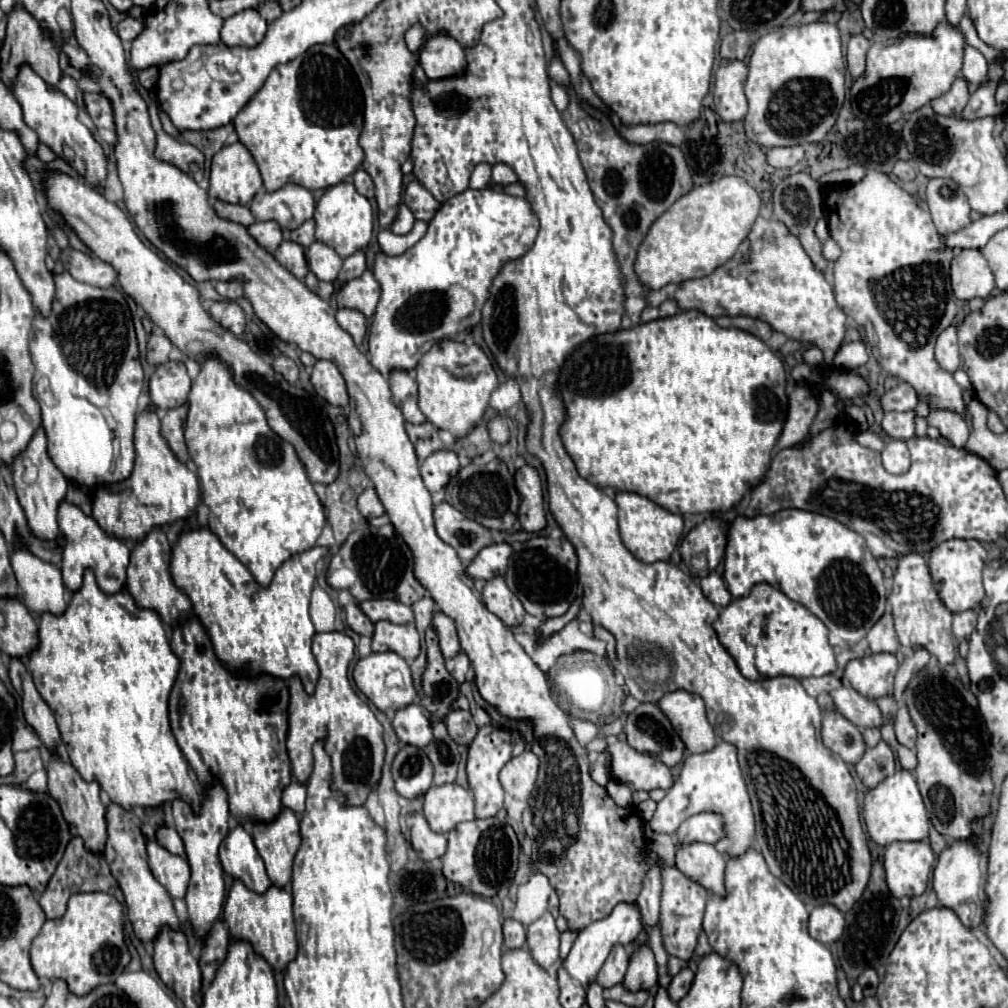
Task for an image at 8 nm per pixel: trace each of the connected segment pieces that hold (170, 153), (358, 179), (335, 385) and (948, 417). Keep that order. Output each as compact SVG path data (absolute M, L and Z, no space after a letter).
M151 97L151 105L149 105L149 113L151 113L151 125L157 133L157 149L155 149L155 157L161 161L167 161L175 167L179 167L183 173L191 175L193 179L201 181L203 179L203 163L205 157L203 153L191 145L191 143L181 143L177 139L173 139L171 135L167 135L161 129L161 121L157 115L157 105L155 105L155 97Z
M363 167L353 175L353 183L357 185L357 191L359 191L359 193L365 193L365 197L373 199L373 195L375 195L375 187L373 187L373 181L371 181L369 173L367 173Z
M317 361L311 373L311 383L317 395L323 397L327 403L337 407L345 407L349 403L345 379L333 361Z
M931 409L927 423L937 427L941 435L947 441L951 441L955 447L963 447L969 437L969 425L961 417L957 417L957 413L945 413L939 409Z

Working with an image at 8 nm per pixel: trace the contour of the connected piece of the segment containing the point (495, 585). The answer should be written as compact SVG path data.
M493 577L483 589L483 601L491 613L495 613L507 627L517 627L523 623L525 609L517 597L509 591L503 577Z

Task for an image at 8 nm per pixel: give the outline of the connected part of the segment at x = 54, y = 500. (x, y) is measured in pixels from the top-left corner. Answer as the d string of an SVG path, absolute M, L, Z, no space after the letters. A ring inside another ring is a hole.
M39 427L33 435L33 439L29 441L29 445L13 459L11 463L11 471L13 471L13 483L15 483L15 493L19 497L19 503L25 511L27 523L31 527L31 531L39 537L39 539L57 539L59 535L59 525L57 525L57 509L59 503L65 499L67 493L67 479L63 477L63 473L55 467L55 463L51 461L51 457L47 455L47 439L45 439L45 429ZM21 455L29 457L33 461L33 465L37 467L37 477L31 483L23 481L23 463L21 463Z

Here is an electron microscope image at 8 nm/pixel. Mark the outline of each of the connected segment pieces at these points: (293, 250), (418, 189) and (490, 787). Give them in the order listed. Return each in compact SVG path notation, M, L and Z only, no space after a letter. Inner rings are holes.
M283 241L279 249L275 251L275 257L285 269L289 269L297 279L303 279L309 273L307 259L305 259L305 249L297 245L295 241Z
M409 183L403 195L403 203L411 209L415 219L429 223L433 219L433 213L439 209L439 203L433 199L433 195L421 185L421 183Z
M493 727L491 733L485 735L485 731L477 733L477 737L469 745L469 759L467 759L467 777L469 777L469 787L475 795L475 815L479 819L487 819L497 815L499 809L505 807L503 801L503 787L499 783L499 771L501 767L511 759L513 753L513 743L511 743L511 733L501 727Z

